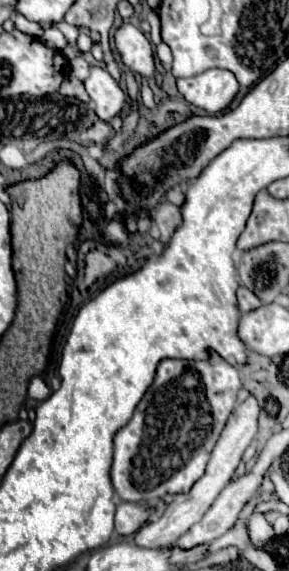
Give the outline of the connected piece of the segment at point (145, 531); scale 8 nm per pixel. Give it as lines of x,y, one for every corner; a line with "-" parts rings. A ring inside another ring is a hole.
247,397
243,403
239,403
235,407
235,411
231,413
231,417
227,419
225,429
221,431
221,437
215,445
215,449
211,451
211,459
207,463
205,475
191,487
189,493
185,495
175,495
175,499
167,505
165,513
161,515
161,519
157,521
149,521
145,523
145,527
141,527
133,537
135,543
139,547
149,547
149,549
159,549
159,547
167,547
173,541
177,541
183,533
189,531
191,525
195,525
197,521
201,521
201,517
205,515
205,511
213,505
213,501
217,499
217,495
221,493
221,489
231,481
231,477
235,475
235,469
241,461
241,455
245,451
245,447
255,439
257,435
257,415
259,415
259,405
255,397

